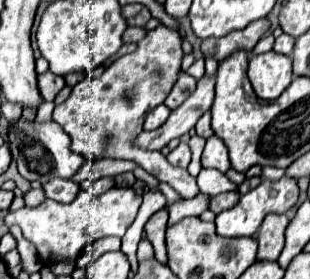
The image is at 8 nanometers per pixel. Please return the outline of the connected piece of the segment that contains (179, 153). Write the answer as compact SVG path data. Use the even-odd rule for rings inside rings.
M179 143L175 149L167 155L167 161L175 167L188 167L191 161L191 149L187 143Z

